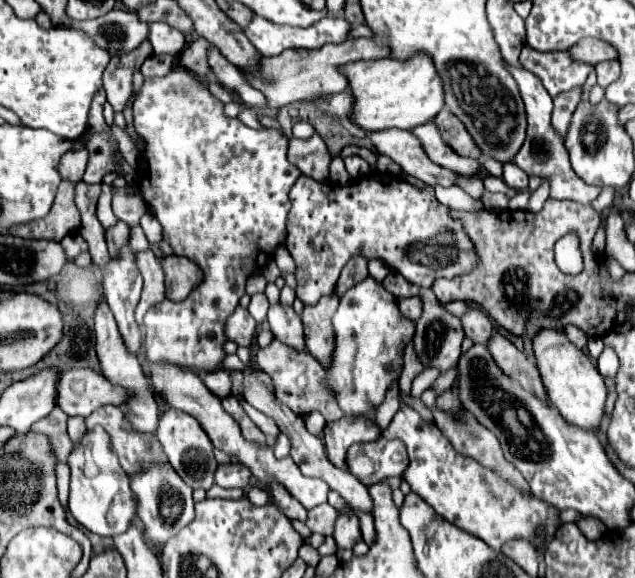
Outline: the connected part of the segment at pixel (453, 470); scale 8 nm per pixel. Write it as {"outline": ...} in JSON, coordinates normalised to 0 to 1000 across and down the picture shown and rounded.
{"outline":[[[633,699],[633,706],[624,713],[620,727],[611,734],[602,754],[611,761],[627,758],[639,768],[646,803],[633,827],[646,837],[649,851],[658,855],[671,872],[677,872],[696,896],[702,896],[724,917],[762,934],[772,948],[787,952],[787,945],[806,931],[828,931],[844,945],[841,917],[847,910],[860,913],[863,938],[866,927],[872,927],[872,920],[879,917],[879,879],[841,862],[841,855],[822,858],[822,851],[809,851],[809,844],[803,844],[797,830],[778,824],[778,817],[759,810],[750,796],[721,789],[693,740],[671,734],[661,716],[639,699]]]}

